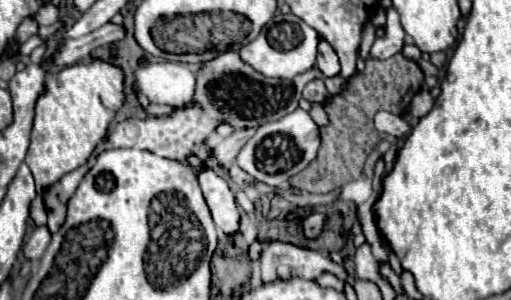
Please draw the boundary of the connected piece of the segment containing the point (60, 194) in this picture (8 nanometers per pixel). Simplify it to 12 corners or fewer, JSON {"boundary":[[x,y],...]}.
{"boundary":[[74,172],[44,194],[48,230],[52,234],[66,218],[66,200],[76,188]]}

